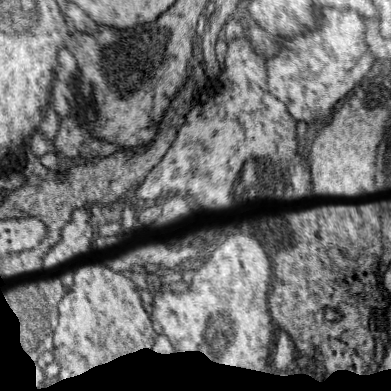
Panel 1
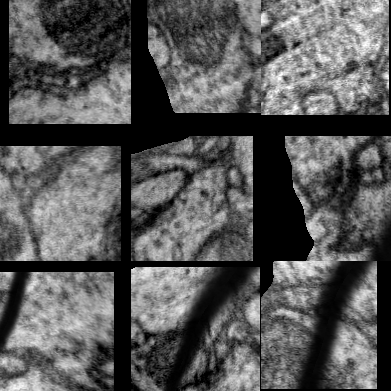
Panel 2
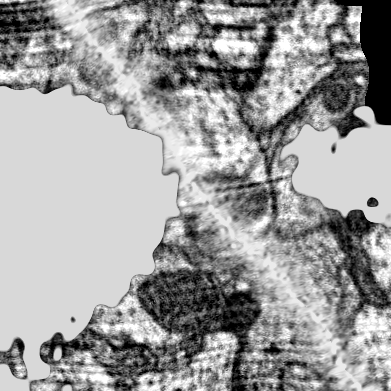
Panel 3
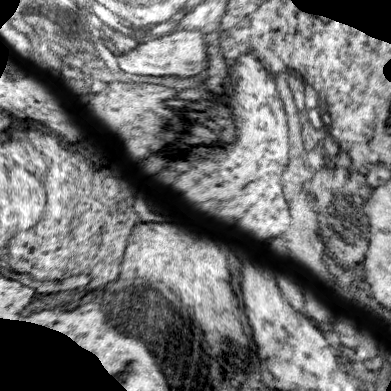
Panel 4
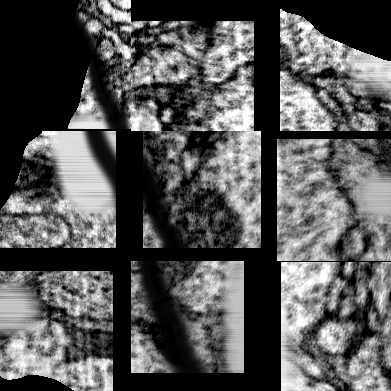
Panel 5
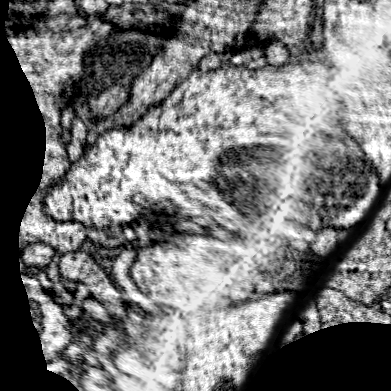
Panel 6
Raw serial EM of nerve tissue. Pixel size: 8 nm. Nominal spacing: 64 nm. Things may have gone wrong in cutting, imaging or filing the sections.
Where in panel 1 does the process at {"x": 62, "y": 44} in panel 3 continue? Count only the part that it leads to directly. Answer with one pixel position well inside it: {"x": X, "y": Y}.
{"x": 83, "y": 23}

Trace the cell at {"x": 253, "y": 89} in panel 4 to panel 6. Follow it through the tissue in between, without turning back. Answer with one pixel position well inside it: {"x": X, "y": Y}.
{"x": 231, "y": 144}

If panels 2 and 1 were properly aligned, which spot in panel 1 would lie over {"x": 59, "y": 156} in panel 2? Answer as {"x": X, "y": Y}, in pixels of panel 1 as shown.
{"x": 333, "y": 98}

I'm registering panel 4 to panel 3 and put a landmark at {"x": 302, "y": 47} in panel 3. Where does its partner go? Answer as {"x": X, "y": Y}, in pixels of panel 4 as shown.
{"x": 300, "y": 362}

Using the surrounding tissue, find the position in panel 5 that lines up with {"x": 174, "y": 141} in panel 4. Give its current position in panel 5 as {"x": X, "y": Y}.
{"x": 197, "y": 134}

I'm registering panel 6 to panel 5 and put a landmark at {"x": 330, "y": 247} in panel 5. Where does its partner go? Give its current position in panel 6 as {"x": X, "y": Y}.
{"x": 216, "y": 84}

